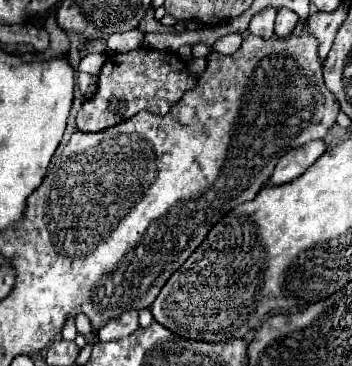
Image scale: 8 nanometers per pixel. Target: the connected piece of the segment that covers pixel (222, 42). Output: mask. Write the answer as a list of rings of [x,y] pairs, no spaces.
[[[228,34],[228,36],[220,38],[214,44],[214,50],[220,52],[220,54],[228,54],[228,52],[234,52],[236,48],[240,48],[240,44],[242,44],[242,36],[240,34]]]

